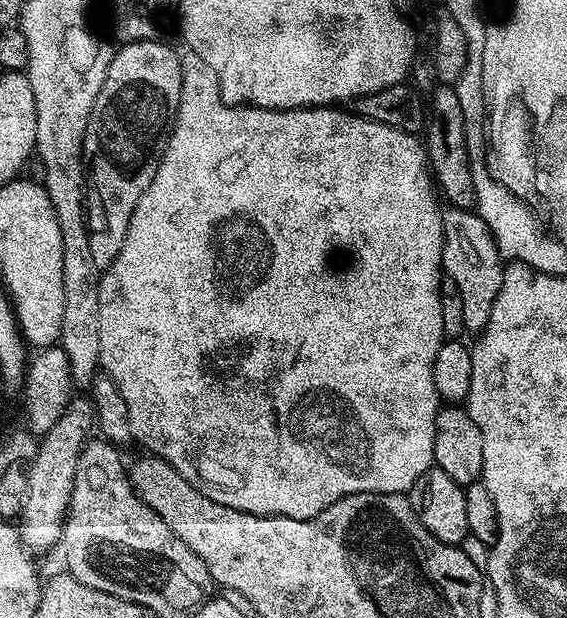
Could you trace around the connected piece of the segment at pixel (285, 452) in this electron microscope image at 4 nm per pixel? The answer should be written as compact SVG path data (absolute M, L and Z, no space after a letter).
M192 52L181 55L182 59L182 91L178 115L174 117L174 129L170 131L170 139L166 141L166 150L162 154L160 164L156 168L156 176L152 176L152 184L148 184L148 192L140 196L140 204L136 204L136 212L132 212L132 220L128 224L128 232L124 236L124 244L111 266L105 267L99 277L100 288L100 366L101 369L120 388L120 396L124 396L124 404L128 404L128 420L130 433L135 439L146 445L145 449L156 458L163 458L184 480L188 480L208 500L216 500L216 504L224 504L228 508L236 508L249 514L267 514L273 518L295 518L304 520L316 516L324 508L336 504L344 496L376 492L377 494L406 494L424 472L434 465L434 441L436 440L436 416L440 409L440 399L436 392L436 384L432 380L432 368L436 364L436 352L440 352L444 341L444 320L440 316L440 284L444 277L442 268L442 210L435 183L432 181L430 167L426 160L426 147L415 135L394 130L388 124L376 124L367 118L346 108L316 106L301 110L262 110L259 106L228 106L222 101L222 93L218 87L216 76L200 56Z

